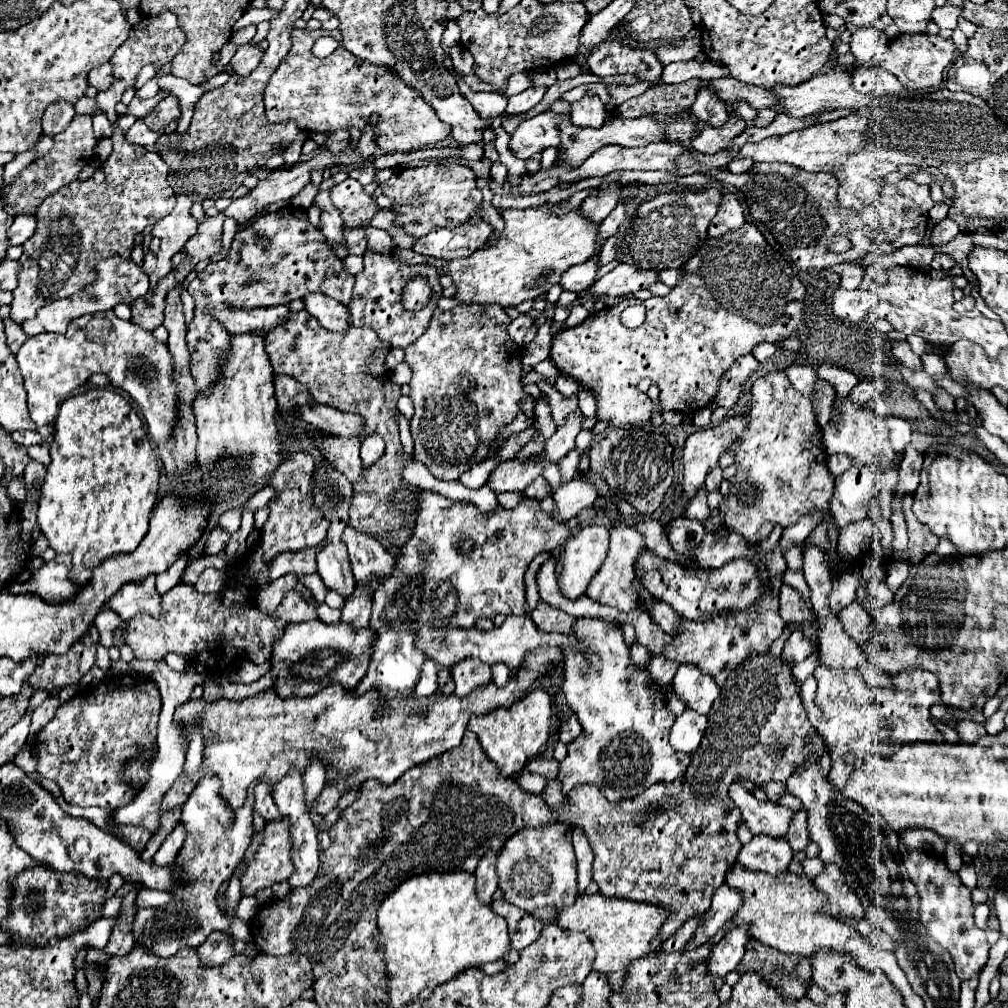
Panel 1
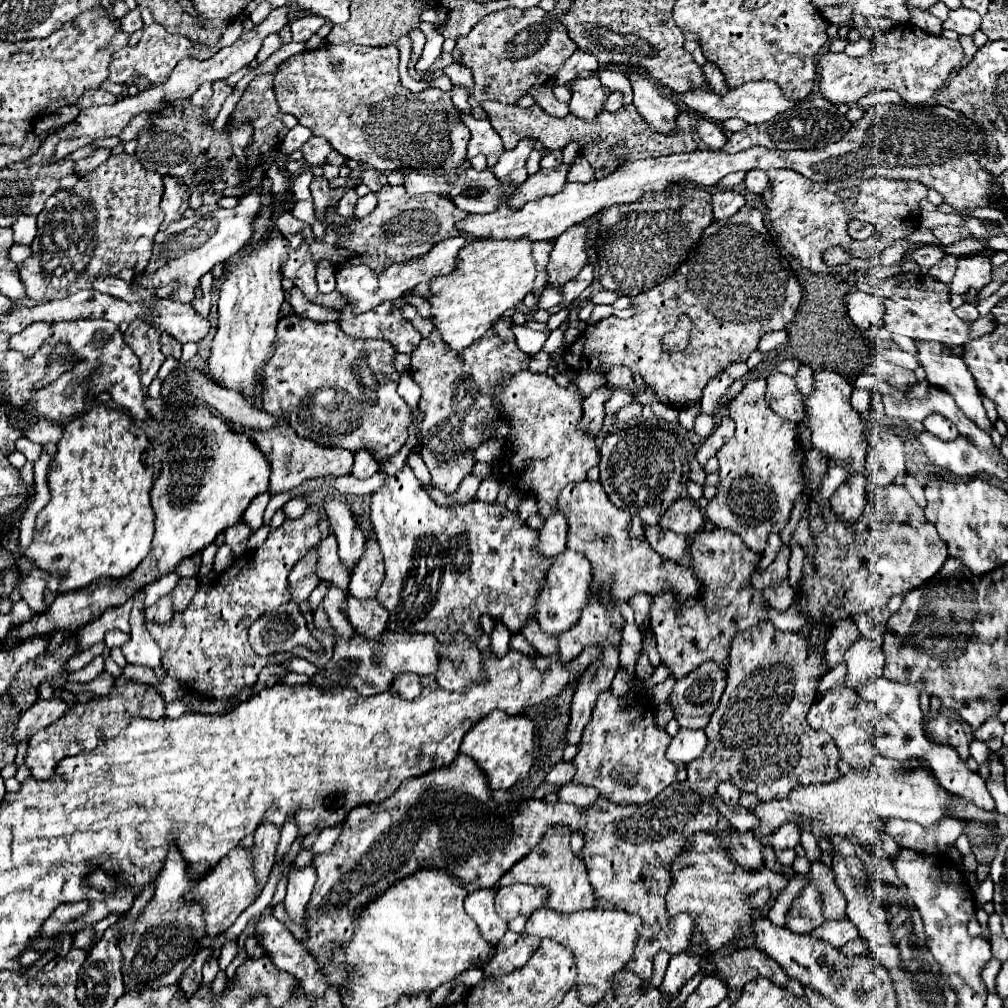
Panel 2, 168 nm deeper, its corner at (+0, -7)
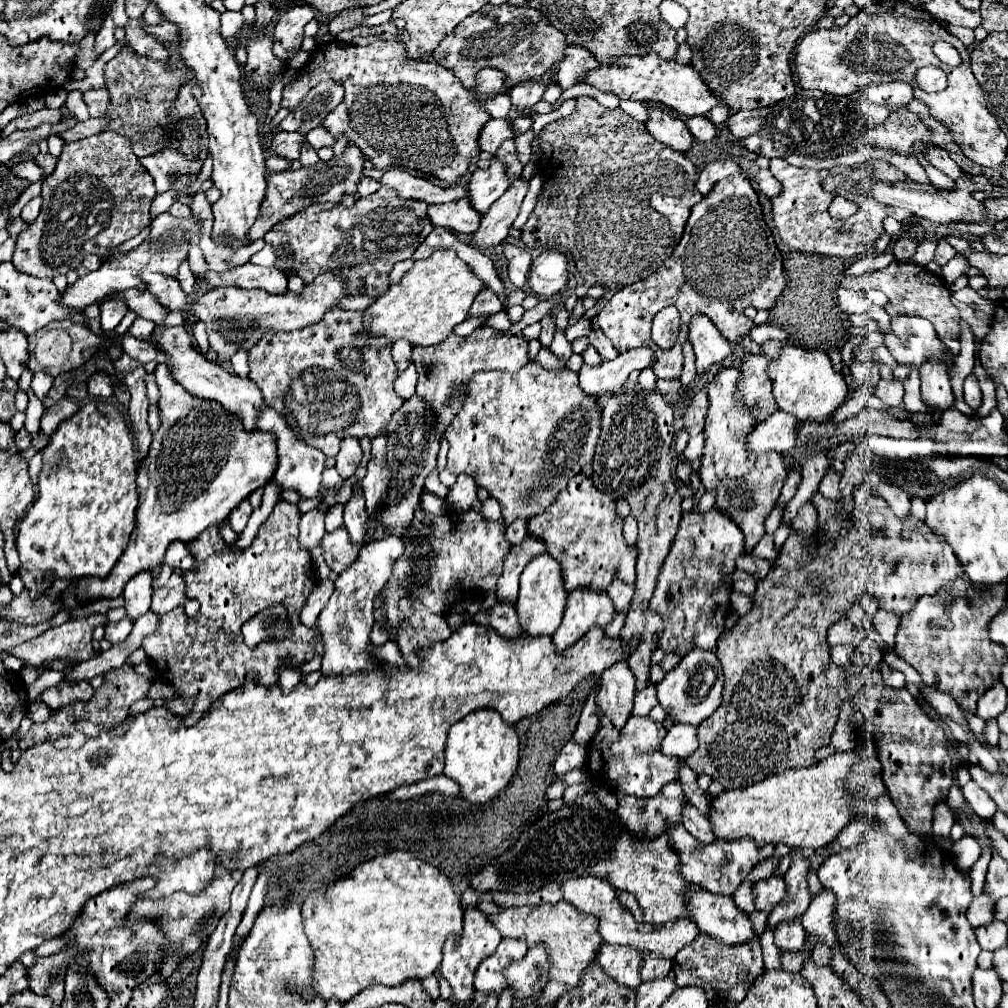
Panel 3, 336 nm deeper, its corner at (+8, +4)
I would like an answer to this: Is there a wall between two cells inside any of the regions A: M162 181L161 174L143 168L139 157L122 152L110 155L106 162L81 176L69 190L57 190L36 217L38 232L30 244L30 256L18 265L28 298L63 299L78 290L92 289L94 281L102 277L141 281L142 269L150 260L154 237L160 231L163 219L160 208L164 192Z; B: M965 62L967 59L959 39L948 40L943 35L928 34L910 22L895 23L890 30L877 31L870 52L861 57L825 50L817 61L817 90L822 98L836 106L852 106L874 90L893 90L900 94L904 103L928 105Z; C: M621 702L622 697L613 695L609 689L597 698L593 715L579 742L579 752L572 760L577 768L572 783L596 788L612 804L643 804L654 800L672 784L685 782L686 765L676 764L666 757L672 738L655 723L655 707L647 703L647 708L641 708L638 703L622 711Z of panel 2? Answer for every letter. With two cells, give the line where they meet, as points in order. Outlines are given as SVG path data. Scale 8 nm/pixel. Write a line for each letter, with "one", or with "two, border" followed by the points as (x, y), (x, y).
A: one
B: one
C: one

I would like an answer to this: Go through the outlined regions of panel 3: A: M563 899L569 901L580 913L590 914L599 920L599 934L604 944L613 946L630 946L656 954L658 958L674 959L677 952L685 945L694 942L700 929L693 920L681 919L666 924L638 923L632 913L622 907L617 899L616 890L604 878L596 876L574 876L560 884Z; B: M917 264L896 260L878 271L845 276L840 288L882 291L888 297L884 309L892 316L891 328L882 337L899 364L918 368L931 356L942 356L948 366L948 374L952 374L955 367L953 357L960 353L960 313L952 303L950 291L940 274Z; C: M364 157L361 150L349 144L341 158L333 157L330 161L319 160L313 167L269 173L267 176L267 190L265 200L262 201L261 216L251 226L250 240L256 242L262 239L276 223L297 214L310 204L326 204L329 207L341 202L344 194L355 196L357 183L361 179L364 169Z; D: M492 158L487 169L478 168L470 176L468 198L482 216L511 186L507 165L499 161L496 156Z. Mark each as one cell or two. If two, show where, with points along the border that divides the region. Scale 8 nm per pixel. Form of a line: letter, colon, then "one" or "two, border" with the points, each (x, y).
A: one
B: two, border (892, 317), (901, 315), (920, 316), (927, 320), (932, 325), (937, 337), (953, 356)
C: one
D: one

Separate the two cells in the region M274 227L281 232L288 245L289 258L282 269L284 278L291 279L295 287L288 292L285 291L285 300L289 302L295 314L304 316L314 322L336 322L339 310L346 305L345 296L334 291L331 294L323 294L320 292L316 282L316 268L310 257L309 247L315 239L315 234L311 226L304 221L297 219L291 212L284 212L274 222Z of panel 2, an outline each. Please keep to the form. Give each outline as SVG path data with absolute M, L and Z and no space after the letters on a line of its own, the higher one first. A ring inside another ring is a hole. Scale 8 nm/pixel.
M287 211L277 218L274 222L274 227L276 227L278 232L281 232L281 235L284 236L288 245L289 258L282 269L283 277L291 279L292 282L295 283L295 287L303 291L304 296L306 296L306 300L309 300L309 302L336 310L344 308L346 305L345 296L339 294L337 291L331 292L331 294L323 294L317 286L315 274L316 265L313 263L309 251L310 244L316 240L311 226L307 222L297 219L291 212Z
M291 288L288 292L285 291L285 300L289 302L295 314L304 316L314 322L336 322L339 315L339 310L331 309L326 306L320 306L306 300L303 291L299 288Z

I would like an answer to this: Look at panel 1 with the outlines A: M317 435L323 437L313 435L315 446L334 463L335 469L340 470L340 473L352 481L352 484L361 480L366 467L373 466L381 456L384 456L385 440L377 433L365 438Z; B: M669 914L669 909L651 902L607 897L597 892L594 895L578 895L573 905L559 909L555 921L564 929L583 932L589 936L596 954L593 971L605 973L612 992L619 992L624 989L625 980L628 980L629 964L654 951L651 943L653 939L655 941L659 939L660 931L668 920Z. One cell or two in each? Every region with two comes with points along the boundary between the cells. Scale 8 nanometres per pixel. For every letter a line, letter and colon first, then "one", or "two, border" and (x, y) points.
A: two, border (361, 438), (359, 442), (359, 455), (361, 464), (365, 468)
B: one

